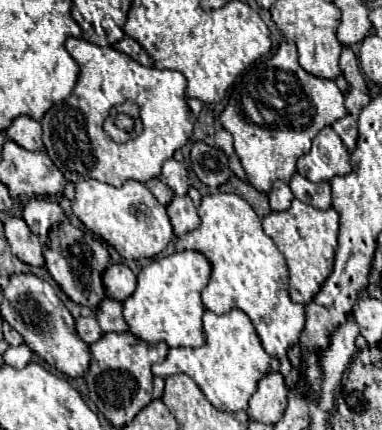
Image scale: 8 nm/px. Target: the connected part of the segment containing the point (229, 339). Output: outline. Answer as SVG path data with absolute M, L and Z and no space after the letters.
M232 308L224 314L204 312L206 344L200 348L172 348L164 362L154 364L152 372L158 378L172 374L188 374L204 392L208 402L224 412L238 412L248 408L248 400L256 392L258 380L270 372L270 356L262 348L262 342L250 322L240 310Z

